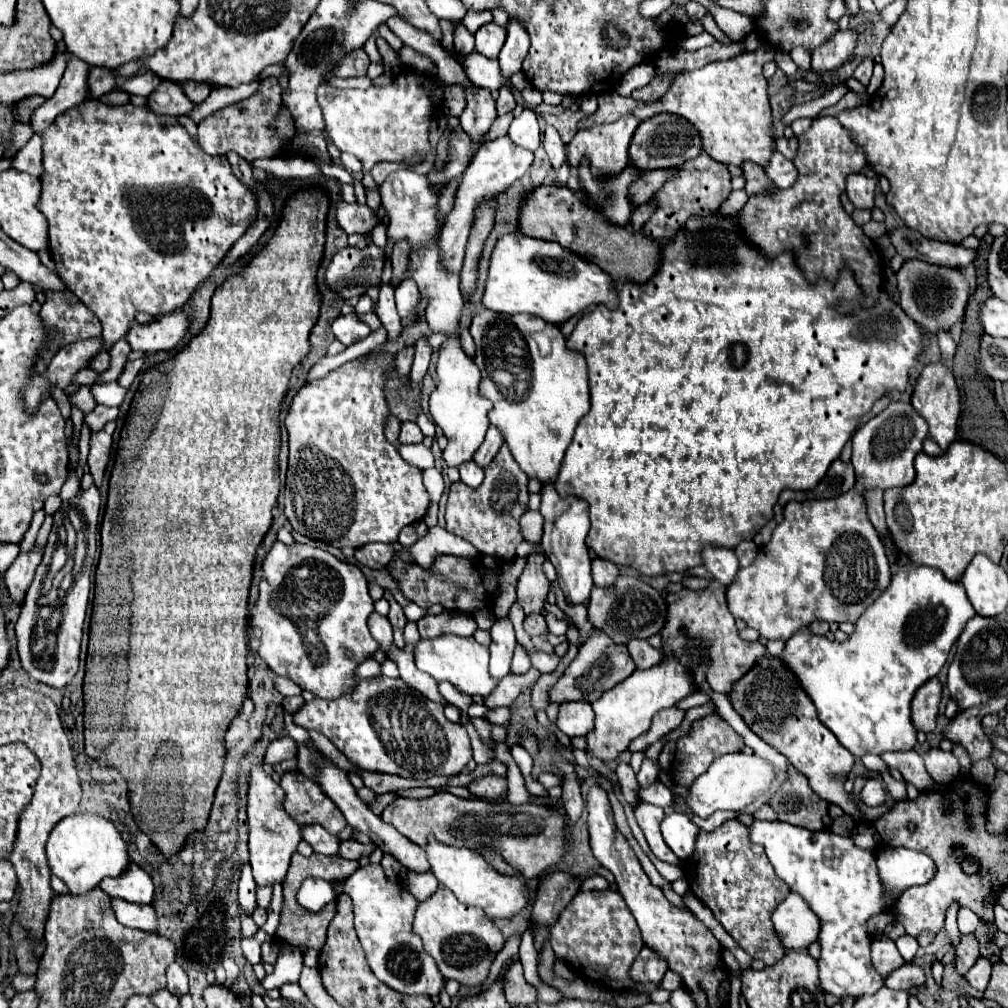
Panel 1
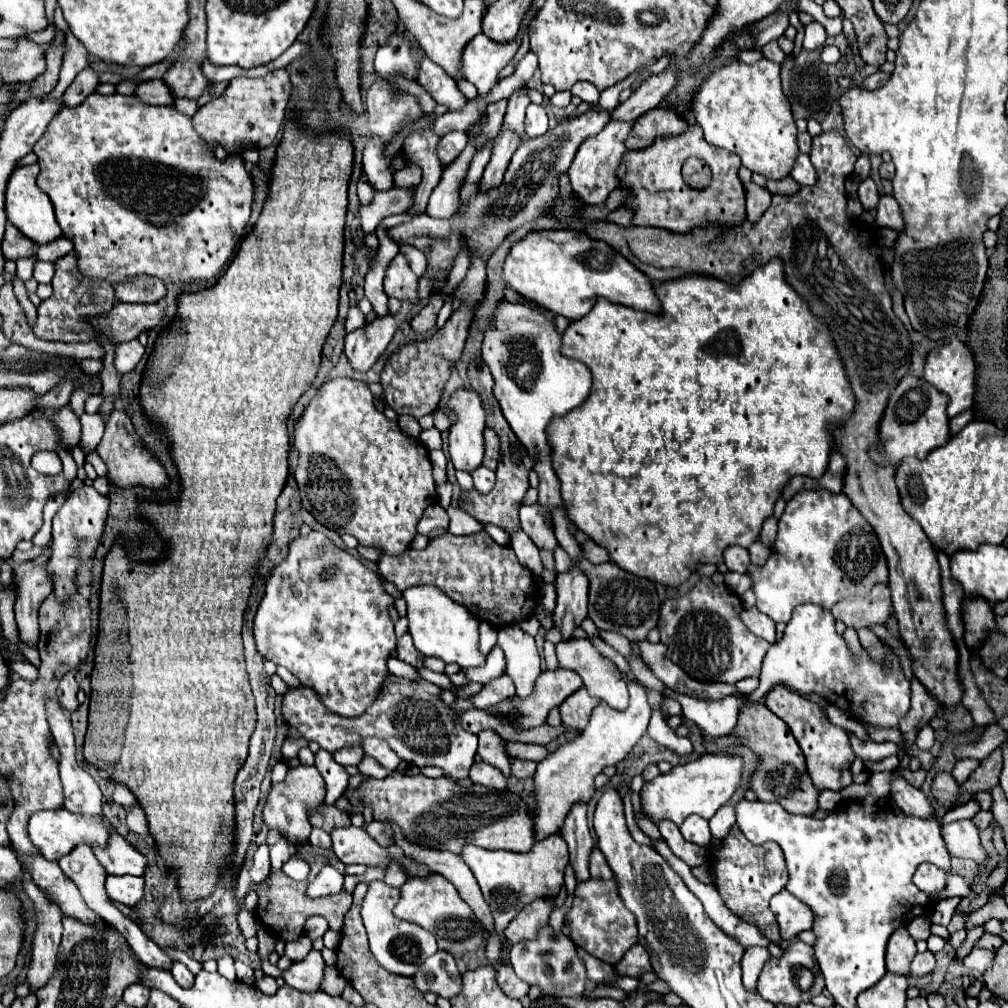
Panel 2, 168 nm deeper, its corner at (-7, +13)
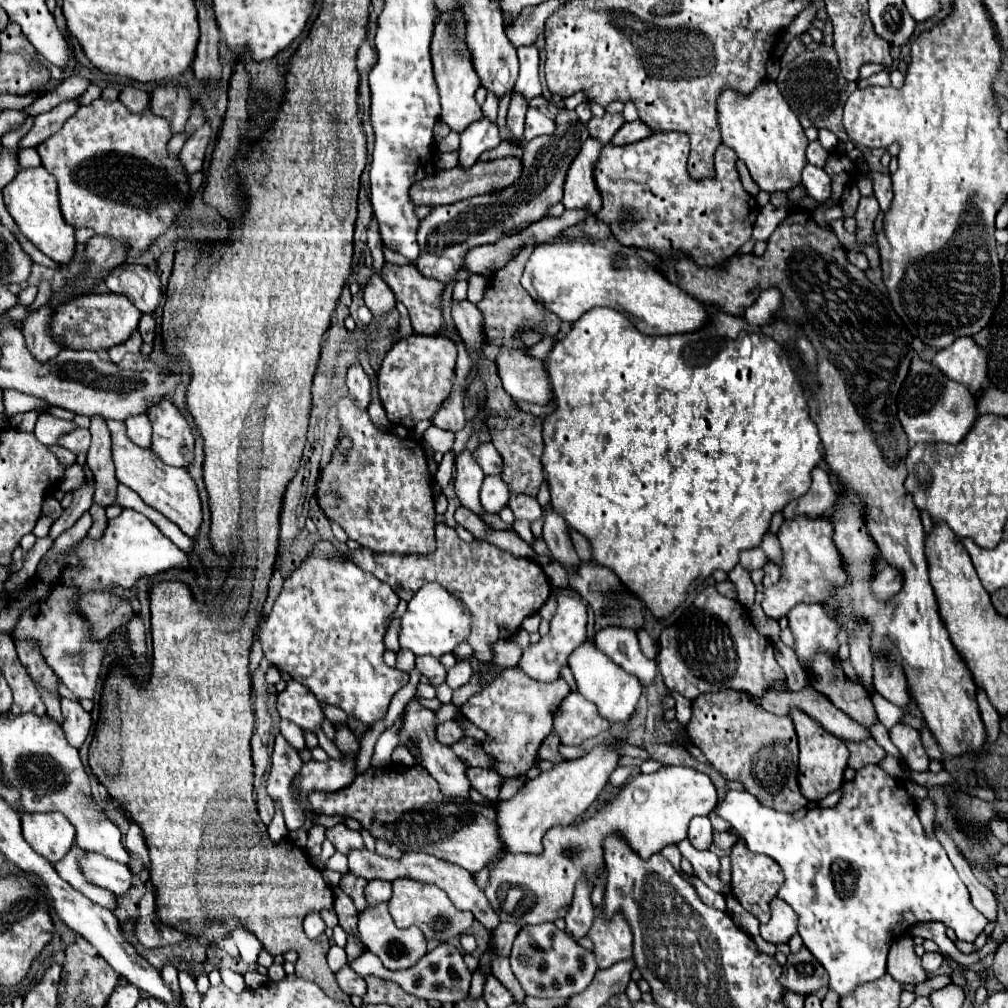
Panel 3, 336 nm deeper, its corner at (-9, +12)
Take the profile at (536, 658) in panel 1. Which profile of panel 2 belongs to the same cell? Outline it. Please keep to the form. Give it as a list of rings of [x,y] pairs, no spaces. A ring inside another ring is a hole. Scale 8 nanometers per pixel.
[[[570,638],[570,640],[562,640],[556,644],[556,656],[558,656],[558,664],[560,668],[570,668],[570,670],[576,670],[582,680],[584,680],[584,688],[588,688],[588,692],[610,704],[612,708],[616,710],[624,710],[628,706],[628,690],[626,690],[626,682],[622,680],[622,674],[620,670],[614,666],[614,662],[610,662],[608,658],[604,658],[586,638],[582,640],[576,640],[576,638]]]

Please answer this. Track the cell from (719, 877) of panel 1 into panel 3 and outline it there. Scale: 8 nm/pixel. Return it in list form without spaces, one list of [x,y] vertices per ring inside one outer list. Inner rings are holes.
[[[740,839],[730,853],[732,859],[732,895],[742,903],[742,907],[746,911],[750,911],[760,923],[766,923],[770,919],[770,901],[774,899],[774,895],[778,893],[784,875],[782,869],[778,867],[778,863],[774,863],[774,859],[766,857],[766,855],[756,855],[752,853],[744,841]]]

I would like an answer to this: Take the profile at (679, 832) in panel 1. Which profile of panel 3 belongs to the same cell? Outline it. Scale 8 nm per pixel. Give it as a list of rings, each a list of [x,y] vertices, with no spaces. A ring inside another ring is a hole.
[[[694,817],[688,827],[688,841],[696,849],[708,849],[712,845],[712,825],[708,817]]]

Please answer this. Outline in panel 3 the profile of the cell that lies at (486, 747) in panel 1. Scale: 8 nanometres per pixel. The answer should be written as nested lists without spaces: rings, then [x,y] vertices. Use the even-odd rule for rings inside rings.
[[[506,779],[502,783],[502,789],[500,789],[500,795],[498,795],[498,801],[504,801],[504,799],[510,799],[510,795],[514,795],[520,787],[522,787],[524,779]]]

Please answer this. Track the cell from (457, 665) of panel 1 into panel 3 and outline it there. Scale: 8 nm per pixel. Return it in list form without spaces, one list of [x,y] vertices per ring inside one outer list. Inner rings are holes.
[[[426,583],[414,597],[408,601],[408,609],[400,619],[400,647],[410,649],[414,655],[432,655],[442,657],[444,653],[452,653],[452,649],[466,641],[470,635],[470,615],[462,607],[462,603],[448,595],[438,583]]]

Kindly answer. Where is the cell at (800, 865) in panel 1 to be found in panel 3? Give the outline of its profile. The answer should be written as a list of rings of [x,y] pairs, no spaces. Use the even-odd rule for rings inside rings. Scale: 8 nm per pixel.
[[[880,765],[858,769],[852,781],[842,783],[842,797],[834,807],[808,809],[802,819],[760,805],[748,791],[730,791],[714,813],[742,835],[750,851],[768,855],[782,867],[784,883],[776,897],[798,913],[798,933],[830,973],[830,987],[838,995],[850,995],[856,985],[880,979],[886,973],[886,955],[894,933],[908,931],[914,923],[940,921],[956,931],[958,941],[968,943],[988,925],[988,919],[974,909],[968,889],[940,841],[926,837],[916,815],[916,803],[902,781],[890,777]]]

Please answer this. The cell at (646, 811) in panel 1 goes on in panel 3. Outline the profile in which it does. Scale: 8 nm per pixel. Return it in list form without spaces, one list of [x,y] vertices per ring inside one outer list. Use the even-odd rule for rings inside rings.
[[[680,841],[678,843],[680,853],[692,863],[694,867],[694,877],[698,877],[702,883],[706,883],[712,891],[716,893],[730,893],[730,885],[724,883],[718,873],[720,873],[720,859],[714,851],[698,851],[690,845],[690,841]]]

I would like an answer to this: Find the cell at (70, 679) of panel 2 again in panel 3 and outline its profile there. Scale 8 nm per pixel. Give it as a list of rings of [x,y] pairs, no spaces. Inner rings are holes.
[[[62,699],[62,715],[64,715],[64,735],[66,741],[80,749],[80,745],[86,741],[88,733],[90,733],[90,725],[92,725],[92,717],[82,709],[82,705],[78,701],[70,701],[70,699]]]

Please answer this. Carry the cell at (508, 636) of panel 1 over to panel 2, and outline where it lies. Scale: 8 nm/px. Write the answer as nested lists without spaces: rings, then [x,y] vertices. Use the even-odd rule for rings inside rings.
[[[494,646],[488,654],[488,660],[482,668],[470,668],[470,670],[464,670],[464,674],[468,676],[470,682],[482,682],[482,684],[488,684],[500,676],[504,676],[506,672],[506,658],[504,658],[504,652],[500,646]]]

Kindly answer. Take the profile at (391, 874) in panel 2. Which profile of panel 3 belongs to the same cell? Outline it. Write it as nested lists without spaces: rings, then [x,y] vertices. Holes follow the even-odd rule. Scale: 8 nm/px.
[[[370,881],[364,889],[364,895],[366,895],[366,909],[372,909],[392,897],[392,883]]]

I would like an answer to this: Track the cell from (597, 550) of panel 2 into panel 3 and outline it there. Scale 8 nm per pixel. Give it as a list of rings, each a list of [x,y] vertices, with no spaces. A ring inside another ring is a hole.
[[[568,529],[568,531],[570,531],[570,537],[572,537],[572,543],[574,543],[574,549],[576,549],[578,557],[582,561],[590,561],[592,559],[592,553],[590,553],[590,545],[588,545],[586,537],[582,533],[574,531],[574,529]]]

